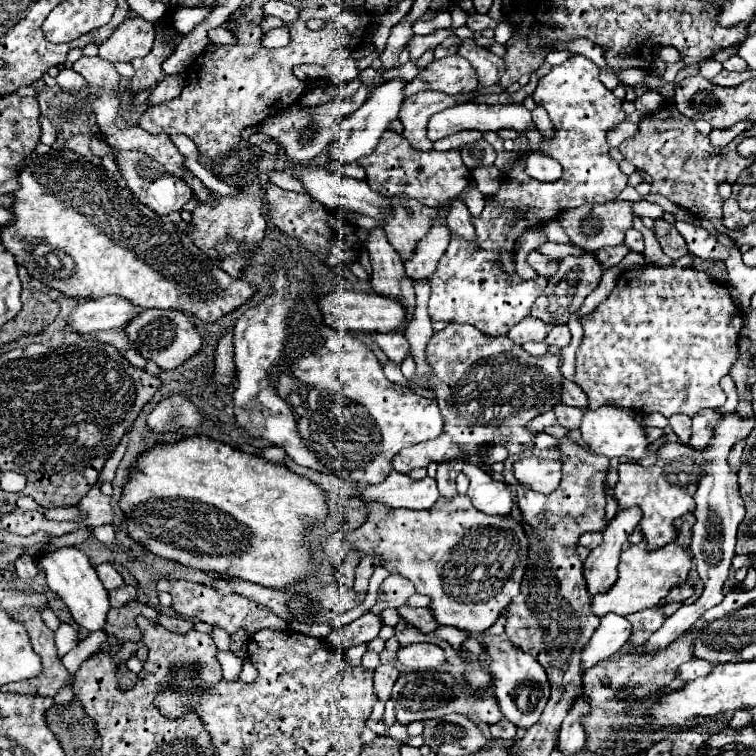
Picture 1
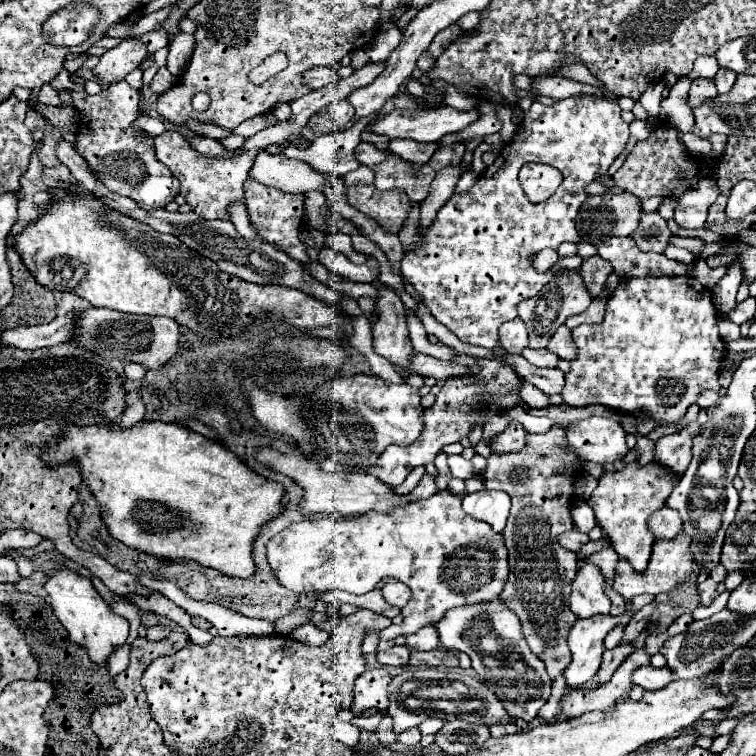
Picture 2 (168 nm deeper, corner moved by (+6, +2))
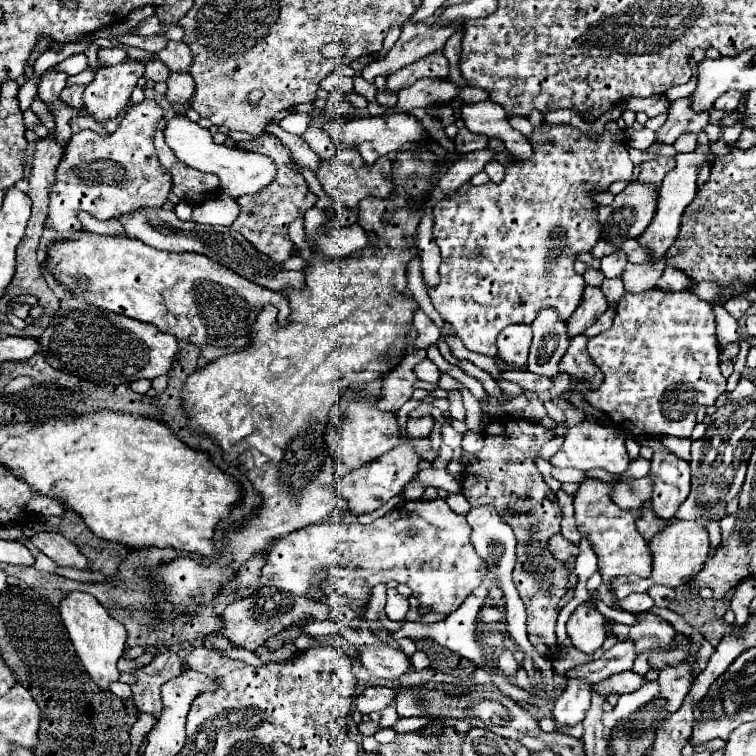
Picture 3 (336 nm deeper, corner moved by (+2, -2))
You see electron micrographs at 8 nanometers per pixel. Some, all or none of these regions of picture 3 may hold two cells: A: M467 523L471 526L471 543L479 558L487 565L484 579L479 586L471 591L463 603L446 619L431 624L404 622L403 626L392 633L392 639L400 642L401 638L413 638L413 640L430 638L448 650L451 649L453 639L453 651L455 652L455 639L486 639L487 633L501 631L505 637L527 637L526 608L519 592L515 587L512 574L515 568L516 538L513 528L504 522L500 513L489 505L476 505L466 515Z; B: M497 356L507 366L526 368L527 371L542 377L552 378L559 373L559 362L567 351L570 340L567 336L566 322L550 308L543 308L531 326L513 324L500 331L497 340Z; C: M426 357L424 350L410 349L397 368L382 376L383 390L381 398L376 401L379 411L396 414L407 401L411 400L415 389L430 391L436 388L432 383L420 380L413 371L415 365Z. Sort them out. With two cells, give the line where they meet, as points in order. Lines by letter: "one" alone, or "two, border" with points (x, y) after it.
A: one
B: two, border (531, 326), (531, 341), (525, 366)
C: one

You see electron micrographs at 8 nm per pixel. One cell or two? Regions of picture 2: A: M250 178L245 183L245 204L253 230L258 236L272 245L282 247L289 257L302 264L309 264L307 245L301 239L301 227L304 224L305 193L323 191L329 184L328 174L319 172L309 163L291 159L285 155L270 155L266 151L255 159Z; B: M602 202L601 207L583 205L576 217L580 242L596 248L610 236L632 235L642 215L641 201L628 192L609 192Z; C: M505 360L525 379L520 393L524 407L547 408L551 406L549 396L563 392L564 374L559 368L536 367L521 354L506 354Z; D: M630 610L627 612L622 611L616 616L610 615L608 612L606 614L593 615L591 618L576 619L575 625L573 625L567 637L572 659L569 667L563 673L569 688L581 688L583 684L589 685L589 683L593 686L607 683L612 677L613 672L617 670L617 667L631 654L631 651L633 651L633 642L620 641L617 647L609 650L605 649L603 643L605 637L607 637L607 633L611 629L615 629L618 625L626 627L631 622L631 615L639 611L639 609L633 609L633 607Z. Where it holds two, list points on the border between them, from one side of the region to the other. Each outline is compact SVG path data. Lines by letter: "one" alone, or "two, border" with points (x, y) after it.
A: two, border (250, 178), (279, 188), (284, 192), (303, 194)
B: one
C: two, border (526, 382), (534, 384), (550, 395)
D: two, border (606, 650), (601, 655), (598, 671), (591, 678), (591, 682)

